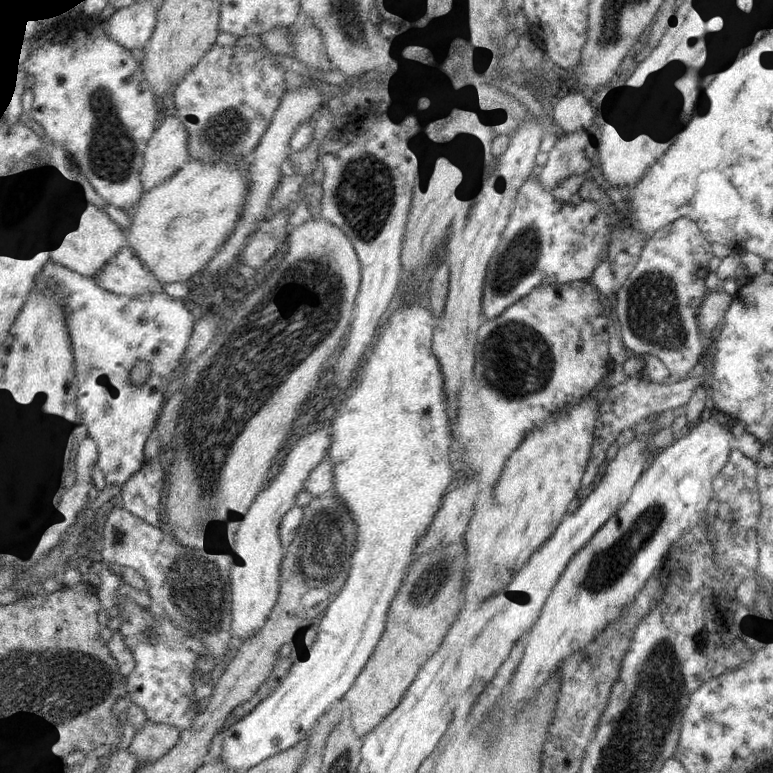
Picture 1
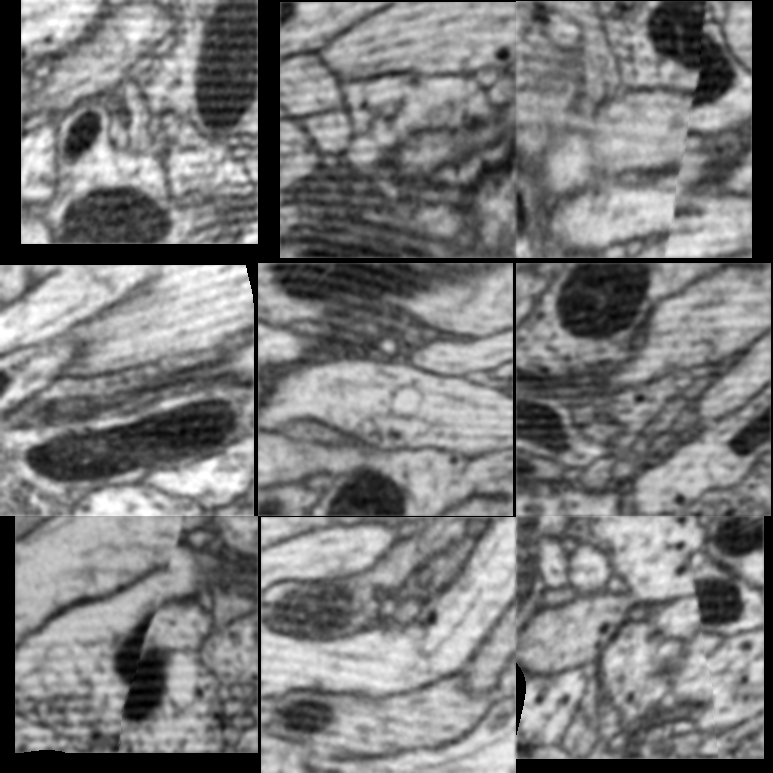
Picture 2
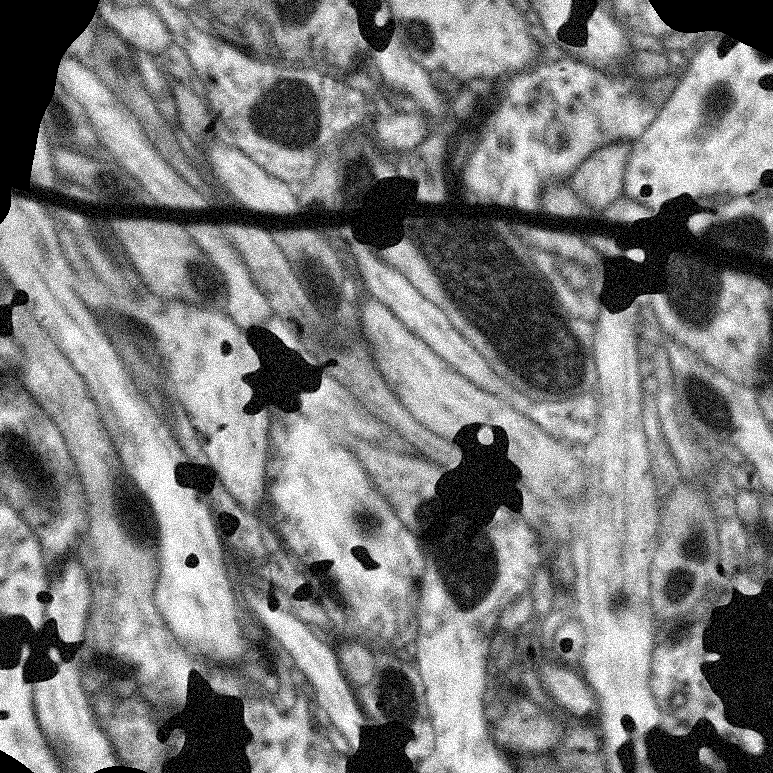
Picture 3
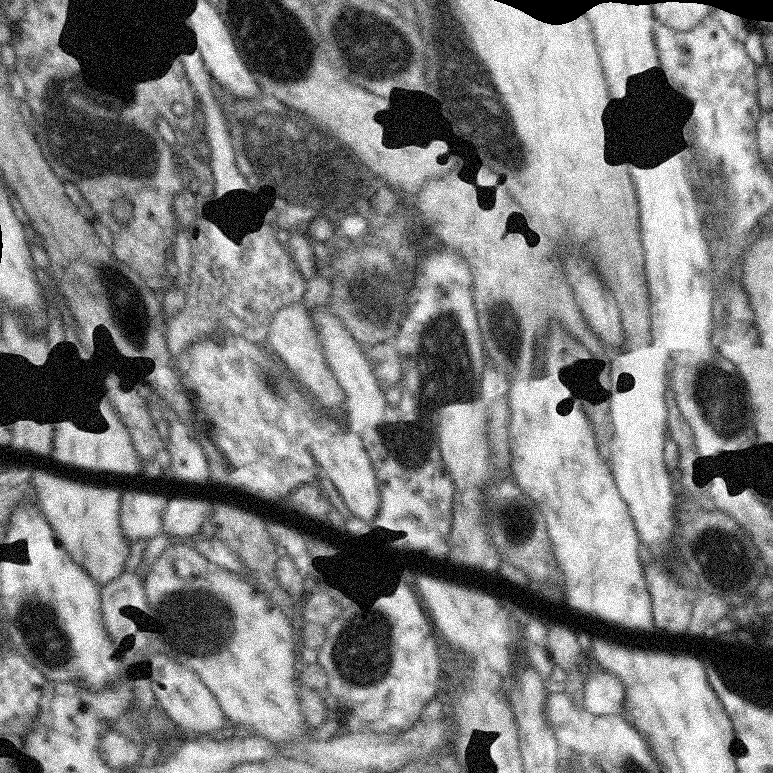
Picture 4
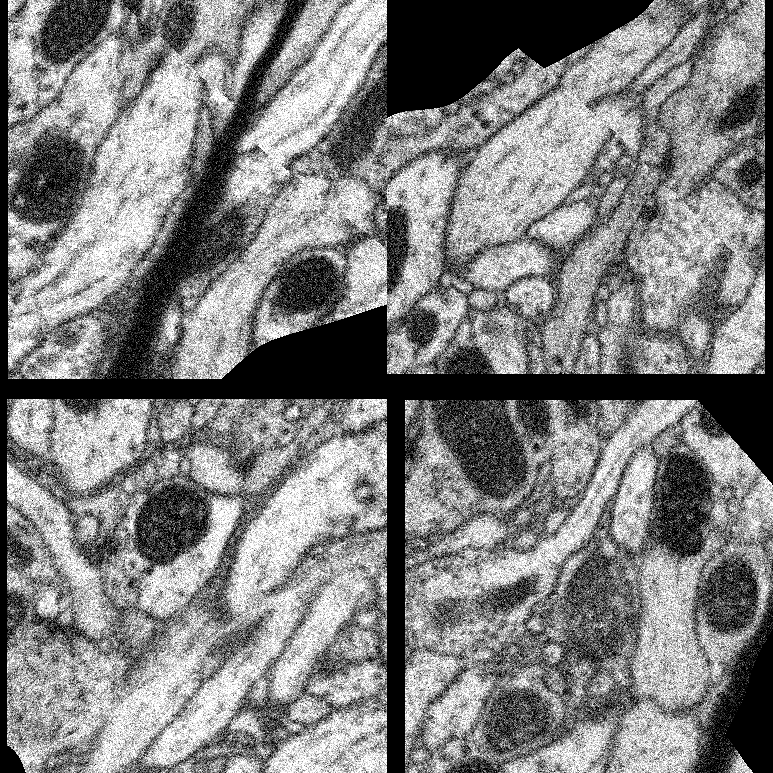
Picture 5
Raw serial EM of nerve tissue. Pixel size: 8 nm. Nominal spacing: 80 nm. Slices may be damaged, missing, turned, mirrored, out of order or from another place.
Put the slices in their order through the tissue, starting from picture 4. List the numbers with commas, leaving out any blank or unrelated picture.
4, 5, 2, 1, 3

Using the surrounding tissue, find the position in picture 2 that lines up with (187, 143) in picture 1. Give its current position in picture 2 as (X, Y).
(685, 632)

